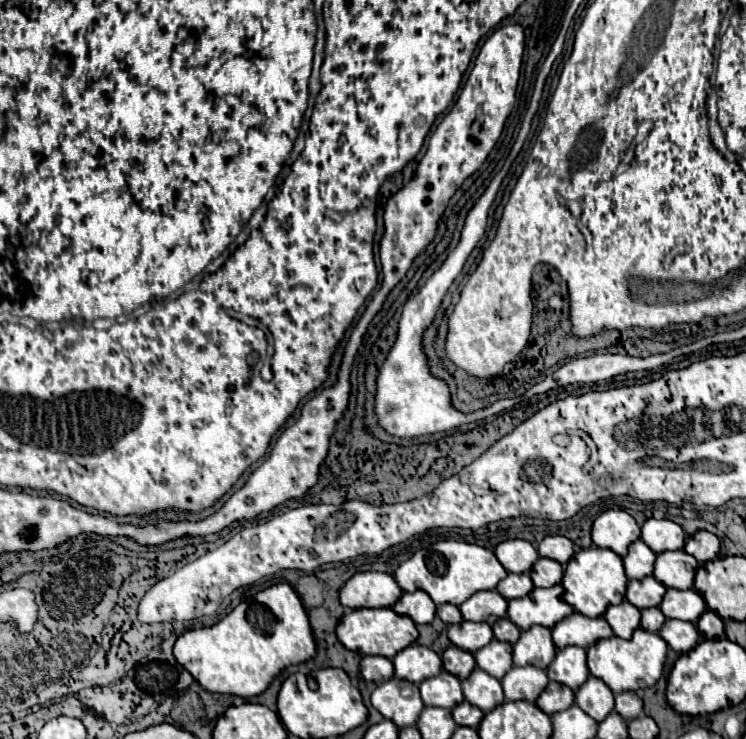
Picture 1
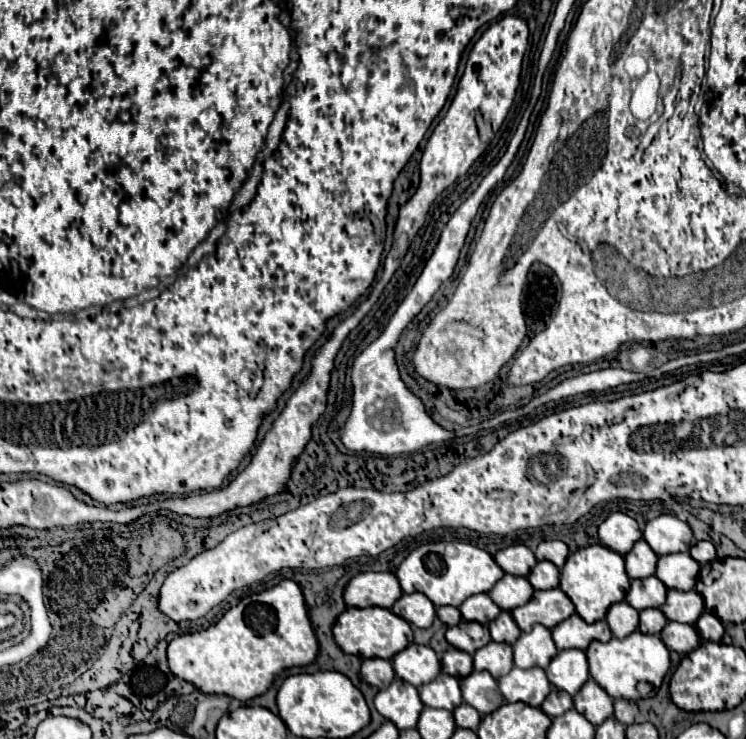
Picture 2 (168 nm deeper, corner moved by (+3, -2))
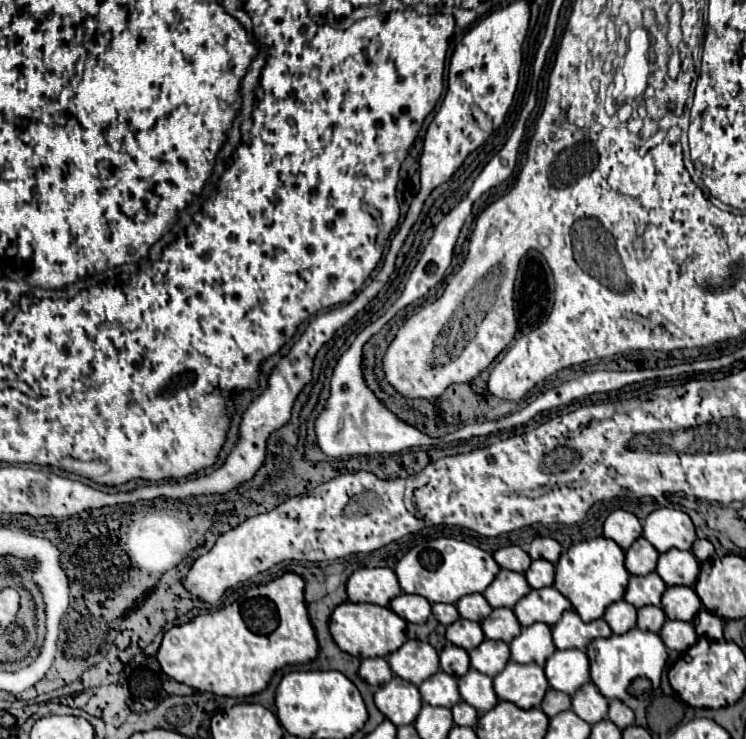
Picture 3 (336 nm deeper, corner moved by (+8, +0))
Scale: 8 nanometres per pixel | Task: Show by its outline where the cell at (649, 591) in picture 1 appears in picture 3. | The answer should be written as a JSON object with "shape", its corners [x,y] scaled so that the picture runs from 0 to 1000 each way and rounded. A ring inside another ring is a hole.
{"shape":[[[869,775],[863,781],[847,778],[836,811],[847,816],[853,824],[863,819],[885,819],[885,808],[890,800],[893,789],[882,781],[882,775]]]}

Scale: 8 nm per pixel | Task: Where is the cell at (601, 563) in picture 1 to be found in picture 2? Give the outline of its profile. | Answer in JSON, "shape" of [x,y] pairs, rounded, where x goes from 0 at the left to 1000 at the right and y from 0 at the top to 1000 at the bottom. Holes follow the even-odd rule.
{"shape":[[[790,737],[763,751],[749,789],[749,797],[768,813],[771,827],[776,829],[779,838],[787,838],[787,843],[808,838],[822,816],[838,811],[840,794],[843,794],[843,781],[838,775],[835,754],[808,737]]]}

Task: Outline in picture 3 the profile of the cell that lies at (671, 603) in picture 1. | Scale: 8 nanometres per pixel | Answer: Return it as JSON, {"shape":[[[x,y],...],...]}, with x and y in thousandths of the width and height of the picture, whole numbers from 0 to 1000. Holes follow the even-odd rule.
{"shape":[[[903,792],[903,794],[895,794],[887,805],[887,824],[895,838],[925,843],[941,827],[941,821],[944,819],[928,794]]]}

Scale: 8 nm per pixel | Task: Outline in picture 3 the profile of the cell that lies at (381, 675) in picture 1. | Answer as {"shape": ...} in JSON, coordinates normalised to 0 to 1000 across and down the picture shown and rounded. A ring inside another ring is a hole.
{"shape":[[[499,889],[485,894],[483,916],[496,927],[515,927],[525,919],[525,905],[515,889]]]}

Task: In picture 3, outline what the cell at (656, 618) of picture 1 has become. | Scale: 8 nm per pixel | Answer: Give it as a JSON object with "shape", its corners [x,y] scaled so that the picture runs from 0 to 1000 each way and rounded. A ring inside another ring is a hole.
{"shape":[[[869,819],[869,821],[855,824],[855,851],[861,851],[861,854],[882,857],[887,851],[890,840],[893,840],[893,832],[885,821]]]}

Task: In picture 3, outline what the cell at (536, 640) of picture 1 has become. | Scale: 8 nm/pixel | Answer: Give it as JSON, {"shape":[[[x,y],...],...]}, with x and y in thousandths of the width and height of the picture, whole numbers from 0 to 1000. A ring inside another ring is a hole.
{"shape":[[[716,843],[702,848],[700,857],[684,870],[686,894],[692,897],[721,897],[729,900],[732,892],[745,881],[737,848],[732,843]]]}

